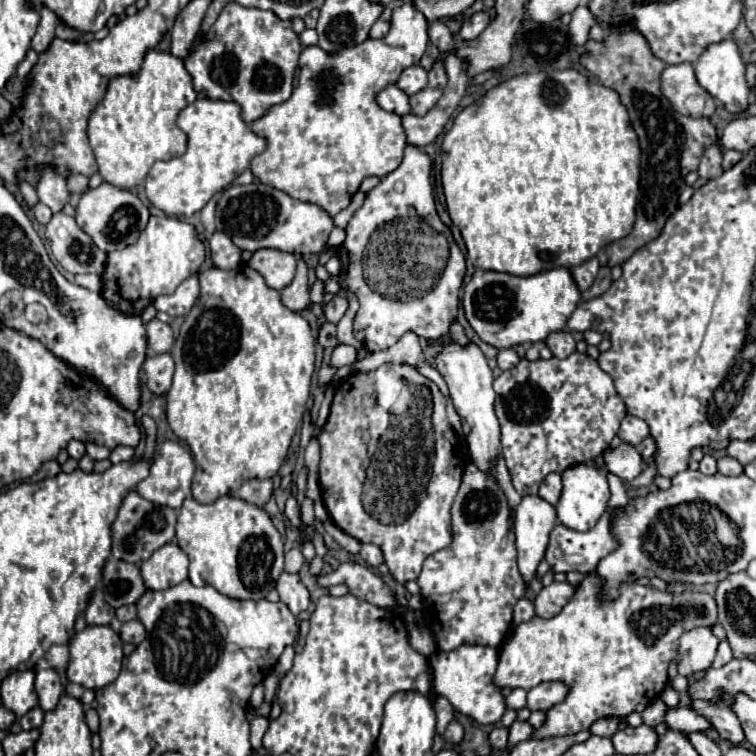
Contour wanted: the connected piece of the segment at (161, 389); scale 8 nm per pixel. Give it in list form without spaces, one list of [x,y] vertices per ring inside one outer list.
[[[153,355],[147,357],[143,363],[143,371],[145,371],[145,381],[147,381],[147,389],[153,395],[165,395],[171,387],[171,379],[173,379],[173,357],[167,355]]]

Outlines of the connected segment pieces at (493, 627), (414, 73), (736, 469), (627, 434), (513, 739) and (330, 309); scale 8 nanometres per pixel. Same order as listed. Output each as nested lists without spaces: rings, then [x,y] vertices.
[[[469,463],[453,509],[453,541],[423,563],[417,579],[423,597],[423,623],[433,633],[441,651],[461,645],[499,647],[509,633],[515,603],[527,593],[517,569],[515,535],[505,495],[487,475]]]
[[[407,67],[397,81],[397,87],[403,89],[409,97],[425,89],[425,85],[427,85],[427,71],[423,67]]]
[[[723,457],[717,461],[717,469],[721,475],[741,475],[743,473],[743,465],[733,459],[733,457]]]
[[[627,415],[621,421],[621,427],[619,427],[621,441],[625,441],[629,445],[639,445],[647,435],[649,435],[649,427],[647,427],[647,423],[643,419]]]
[[[515,721],[509,727],[509,743],[507,743],[507,749],[511,751],[515,745],[519,745],[521,741],[525,741],[531,735],[531,731],[533,731],[533,727],[527,721]]]
[[[335,295],[335,297],[327,303],[327,307],[325,307],[325,317],[327,317],[327,321],[333,323],[333,325],[337,325],[337,323],[341,321],[343,313],[347,311],[347,307],[349,307],[347,299],[341,297],[341,295]]]

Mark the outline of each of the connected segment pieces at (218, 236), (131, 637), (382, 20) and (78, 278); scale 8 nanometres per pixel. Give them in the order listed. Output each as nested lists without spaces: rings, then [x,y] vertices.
[[[221,231],[213,233],[213,237],[209,241],[209,251],[211,251],[211,259],[213,259],[215,267],[231,269],[231,267],[239,267],[239,263],[241,263],[241,249]]]
[[[139,619],[123,623],[123,627],[121,627],[121,639],[123,641],[139,645],[145,637],[147,637],[147,631],[145,631],[145,627],[143,627],[143,623]]]
[[[385,7],[383,13],[381,13],[381,17],[379,17],[379,19],[375,21],[375,25],[371,27],[369,37],[371,37],[371,39],[381,39],[381,37],[385,37],[387,31],[389,31],[389,25],[391,25],[391,7]]]
[[[75,275],[75,283],[89,291],[101,291],[101,275]]]

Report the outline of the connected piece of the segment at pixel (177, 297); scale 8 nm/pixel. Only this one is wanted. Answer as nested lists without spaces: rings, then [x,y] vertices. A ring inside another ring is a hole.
[[[193,275],[193,277],[185,279],[175,289],[175,293],[157,297],[153,301],[153,305],[157,311],[165,311],[171,317],[179,317],[179,315],[187,315],[191,311],[197,297],[199,297],[199,281],[197,281],[197,275]]]

